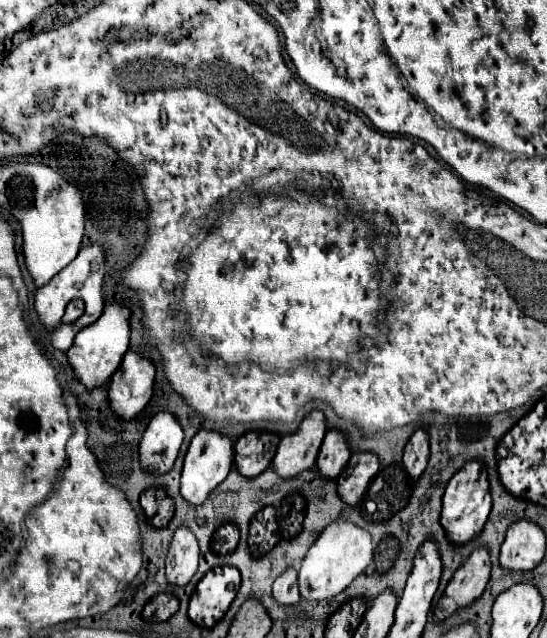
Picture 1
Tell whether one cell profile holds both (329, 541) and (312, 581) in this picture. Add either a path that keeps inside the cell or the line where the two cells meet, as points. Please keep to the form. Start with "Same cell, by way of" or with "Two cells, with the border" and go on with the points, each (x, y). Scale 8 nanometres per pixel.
Same cell, by way of (323, 561)

